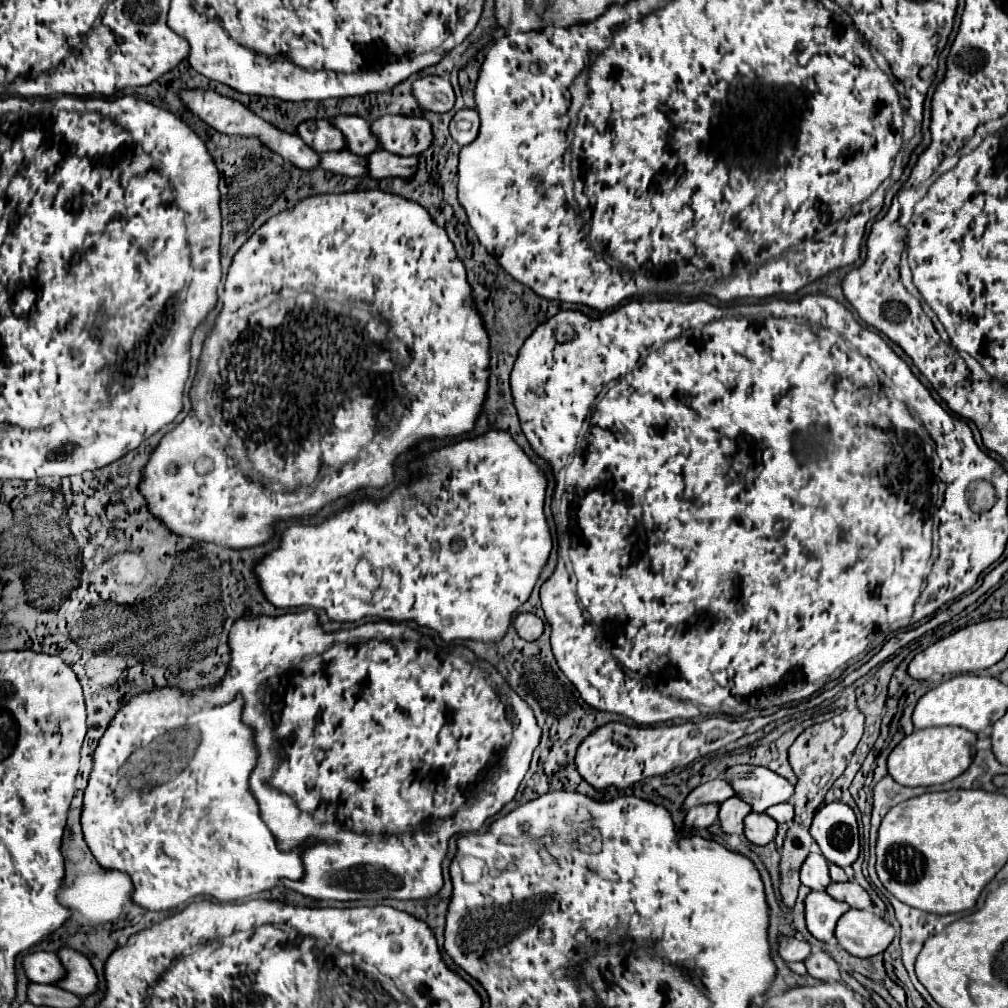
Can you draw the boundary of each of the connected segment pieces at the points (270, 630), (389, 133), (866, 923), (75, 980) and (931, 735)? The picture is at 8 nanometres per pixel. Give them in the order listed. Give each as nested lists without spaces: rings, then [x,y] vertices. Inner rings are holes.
[[[314,610],[288,612],[282,616],[254,616],[244,612],[230,628],[230,666],[226,676],[218,684],[204,686],[190,694],[190,700],[198,700],[202,706],[226,704],[238,696],[244,700],[244,724],[254,728],[254,744],[258,748],[258,764],[250,776],[250,792],[254,792],[260,816],[270,832],[274,832],[278,848],[286,852],[302,848],[304,876],[296,882],[282,880],[286,888],[304,896],[342,902],[430,898],[444,884],[442,860],[448,852],[448,840],[472,828],[474,832],[480,830],[490,816],[498,814],[504,804],[514,798],[528,772],[532,752],[542,736],[532,708],[516,696],[493,666],[474,658],[469,648],[437,656],[422,648],[414,660],[410,660],[406,652],[410,644],[404,646],[404,640],[414,640],[414,634],[406,622],[370,622],[326,634]],[[270,664],[278,670],[272,676],[284,676],[278,726],[268,720],[270,713],[262,695],[262,687],[270,678]],[[276,728],[298,728],[282,730],[282,752],[286,752],[286,760],[282,760],[278,740],[274,738]],[[266,774],[274,774],[270,784],[282,788],[286,794],[266,786]],[[308,812],[328,824],[314,820]],[[332,822],[342,822],[346,828]],[[310,838],[314,844],[306,846]]]
[[[378,116],[370,122],[378,146],[398,156],[416,156],[432,144],[430,122],[420,116]]]
[[[850,910],[842,920],[836,924],[836,938],[838,944],[858,958],[868,958],[874,954],[884,952],[892,938],[894,928],[866,910]]]
[[[68,946],[58,948],[56,954],[62,960],[62,966],[66,968],[66,976],[62,980],[58,980],[56,986],[62,986],[62,990],[78,994],[78,996],[92,994],[98,986],[98,978],[96,978],[94,968],[90,966],[88,958]]]
[[[956,726],[914,730],[910,736],[904,736],[902,742],[890,752],[886,762],[888,774],[902,786],[936,786],[950,782],[972,764],[970,746],[974,740],[976,736],[972,732]]]

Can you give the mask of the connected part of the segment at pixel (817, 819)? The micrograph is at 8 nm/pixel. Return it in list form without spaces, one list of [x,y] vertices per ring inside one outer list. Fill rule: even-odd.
[[[844,802],[820,806],[810,824],[810,836],[832,864],[844,868],[858,858],[858,824],[854,810]]]

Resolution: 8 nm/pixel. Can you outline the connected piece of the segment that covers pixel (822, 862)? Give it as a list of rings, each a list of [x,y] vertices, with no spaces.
[[[810,854],[800,868],[800,882],[812,890],[826,890],[830,884],[828,862],[822,854]]]

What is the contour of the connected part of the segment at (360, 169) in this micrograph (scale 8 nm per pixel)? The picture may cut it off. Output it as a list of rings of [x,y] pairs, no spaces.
[[[346,148],[342,152],[322,152],[318,166],[342,176],[366,176],[366,160],[362,156],[354,156]]]

